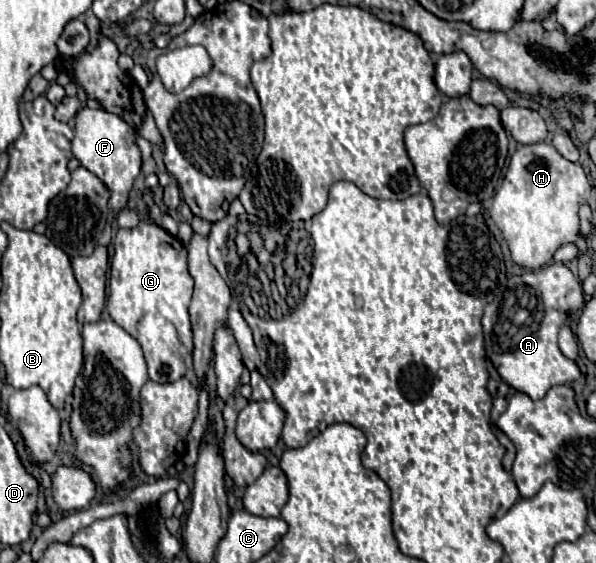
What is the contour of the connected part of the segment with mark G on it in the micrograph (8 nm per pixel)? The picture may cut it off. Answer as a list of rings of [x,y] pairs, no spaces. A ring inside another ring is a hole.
[[[140,221],[134,229],[118,229],[110,265],[108,313],[142,347],[148,377],[156,383],[172,383],[192,365],[190,299],[194,279],[186,265],[186,247],[162,227]]]

